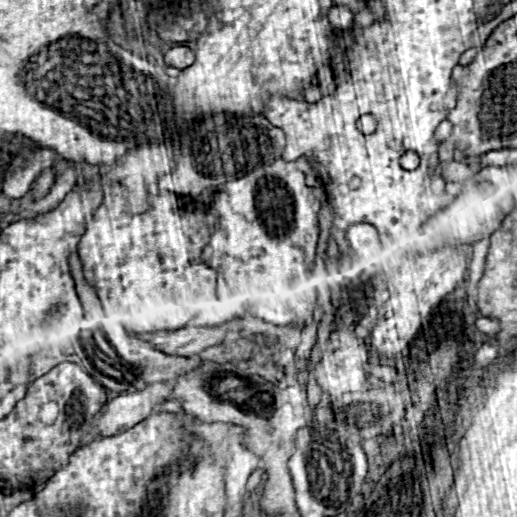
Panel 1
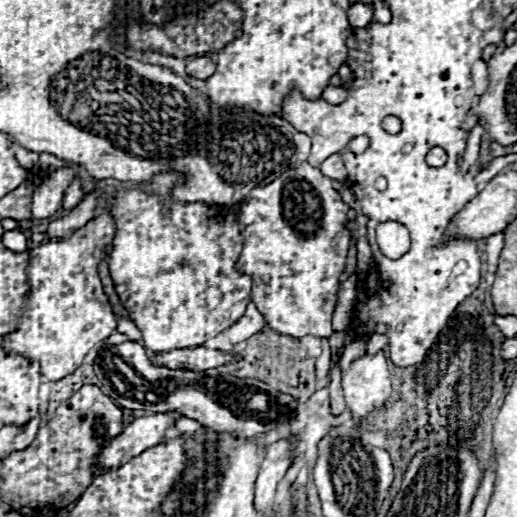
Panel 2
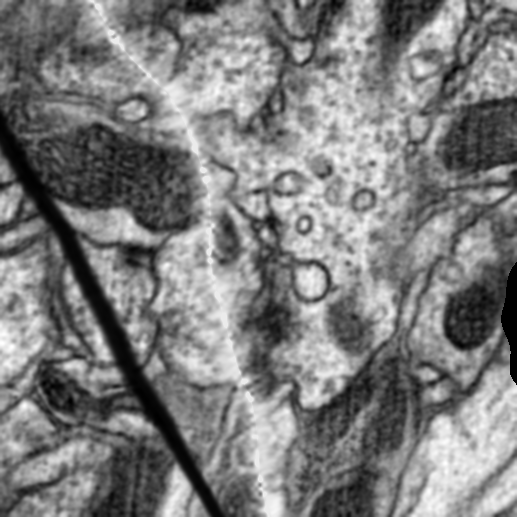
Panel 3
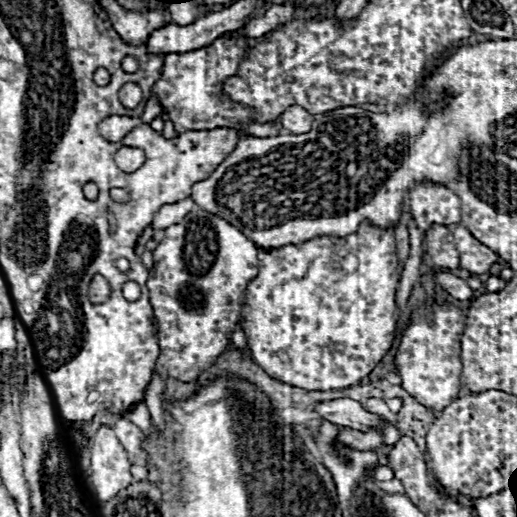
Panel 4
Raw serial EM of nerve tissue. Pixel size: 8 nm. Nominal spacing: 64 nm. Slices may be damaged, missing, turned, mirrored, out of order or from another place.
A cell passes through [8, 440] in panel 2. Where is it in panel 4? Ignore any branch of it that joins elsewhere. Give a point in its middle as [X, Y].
[496, 512]

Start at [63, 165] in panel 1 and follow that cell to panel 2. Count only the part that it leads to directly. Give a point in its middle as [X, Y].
[84, 212]

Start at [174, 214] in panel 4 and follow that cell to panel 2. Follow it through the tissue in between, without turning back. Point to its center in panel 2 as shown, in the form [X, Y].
[333, 166]

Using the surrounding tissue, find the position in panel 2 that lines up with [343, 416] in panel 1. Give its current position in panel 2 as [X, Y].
[366, 424]

